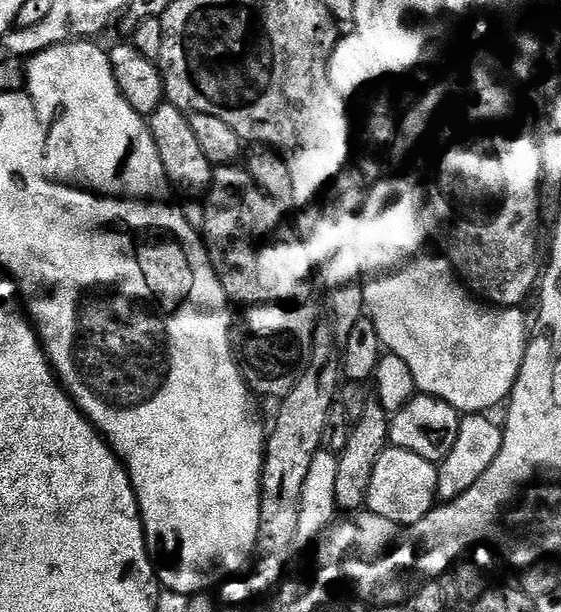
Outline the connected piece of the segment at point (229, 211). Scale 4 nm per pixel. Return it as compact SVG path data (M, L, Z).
M235 163L221 164L213 167L212 180L208 183L206 197L208 201L204 204L204 228L202 227L202 239L208 249L208 257L218 274L218 282L222 282L222 290L228 295L229 301L240 303L240 306L251 306L254 304L283 304L291 305L293 302L304 302L308 296L308 279L314 276L314 265L308 253L307 243L302 239L301 233L291 223L280 224L282 209L271 200L263 190L254 182L247 168L237 166Z

